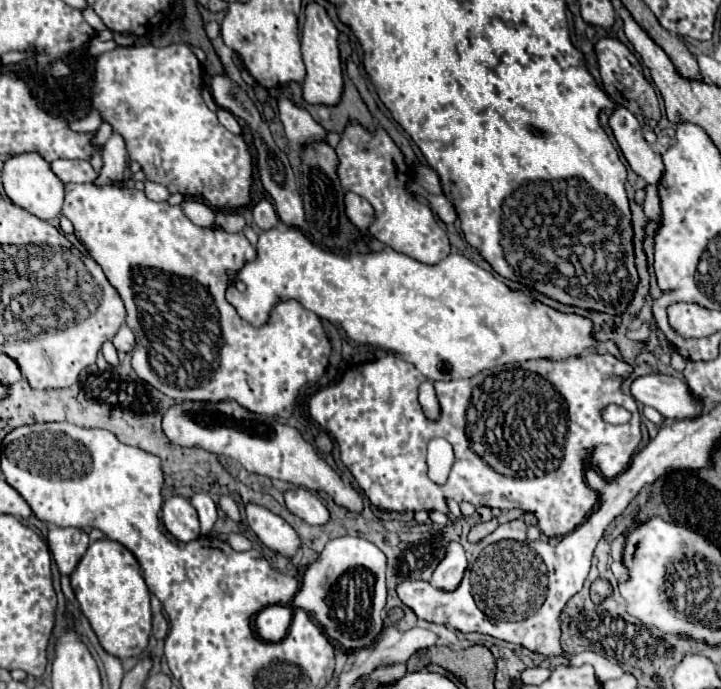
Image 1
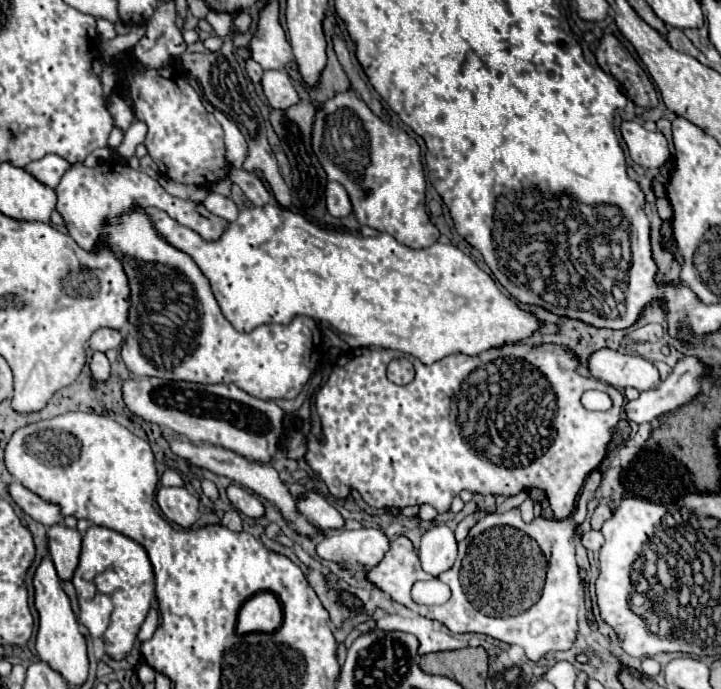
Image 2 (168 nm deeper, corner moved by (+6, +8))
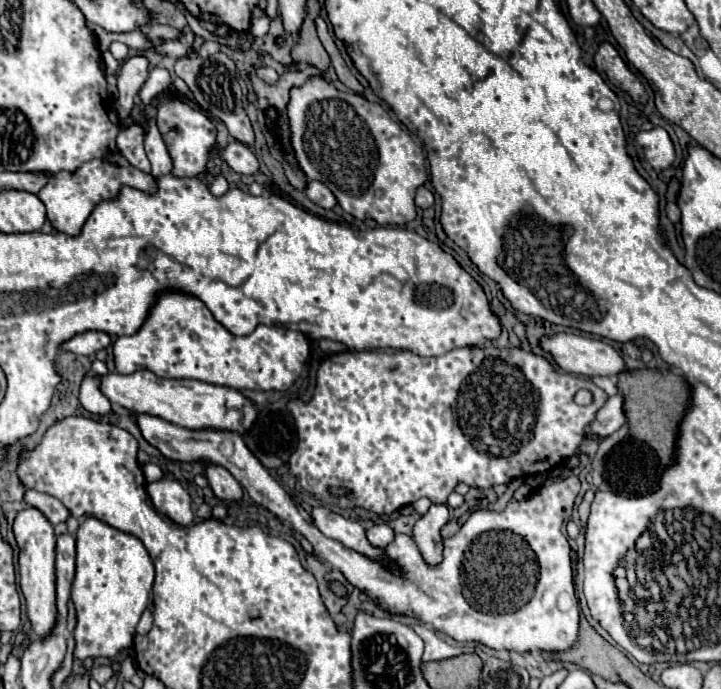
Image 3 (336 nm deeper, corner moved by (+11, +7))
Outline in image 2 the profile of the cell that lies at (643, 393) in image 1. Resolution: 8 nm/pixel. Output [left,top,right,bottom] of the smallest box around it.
[589,347,659,391]

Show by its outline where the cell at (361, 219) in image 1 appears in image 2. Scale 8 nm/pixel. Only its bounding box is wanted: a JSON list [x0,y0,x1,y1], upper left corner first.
[325,183,353,217]

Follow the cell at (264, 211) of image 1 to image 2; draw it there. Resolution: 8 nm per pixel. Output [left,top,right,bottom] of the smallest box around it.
[229,169,271,207]

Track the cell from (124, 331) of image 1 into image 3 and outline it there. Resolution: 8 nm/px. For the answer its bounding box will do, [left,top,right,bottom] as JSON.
[62,332,110,354]

